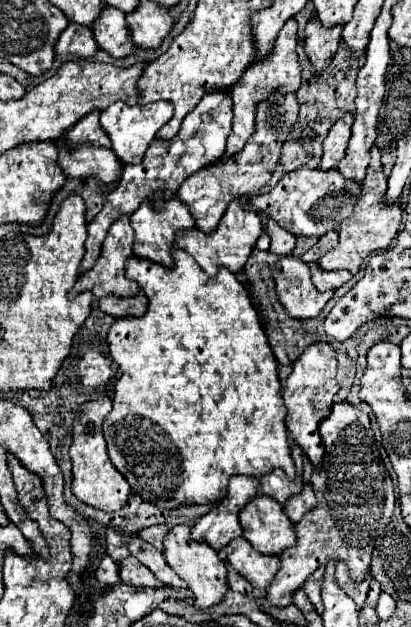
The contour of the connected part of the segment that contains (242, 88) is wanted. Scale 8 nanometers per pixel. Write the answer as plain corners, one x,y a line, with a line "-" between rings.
290,19
282,27
282,31
278,35
274,53
264,63
256,63
250,69
246,69
242,79
232,85
232,101
234,101
232,103
232,113
234,113
234,121
232,121
232,133
228,135
224,157
232,157
232,155
236,155
236,153
240,153
244,149
244,143
254,133
258,103
266,101
274,91
282,91
286,95
286,93
294,93
300,87
300,63
298,63
298,55
296,55
298,33
296,31
298,31
298,25
296,25
294,19

